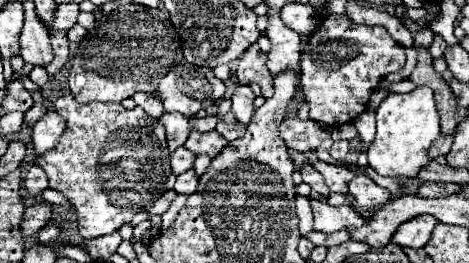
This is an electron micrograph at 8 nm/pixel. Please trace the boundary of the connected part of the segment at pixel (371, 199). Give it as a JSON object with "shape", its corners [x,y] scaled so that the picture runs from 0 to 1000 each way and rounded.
{"shape":[[[759,665],[746,703],[742,703],[746,734],[759,757],[759,779],[768,787],[785,787],[785,795],[806,795],[814,779],[823,779],[832,764],[832,726],[802,703],[789,673],[780,665]]]}

